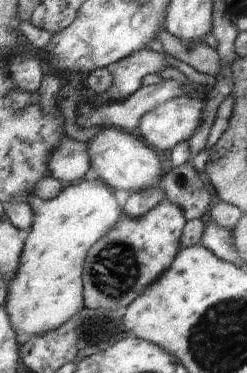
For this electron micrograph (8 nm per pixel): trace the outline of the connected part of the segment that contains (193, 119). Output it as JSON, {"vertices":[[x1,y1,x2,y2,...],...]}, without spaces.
{"vertices":[[186,95,171,98,145,112,136,123,137,132,153,149,170,150,176,143,186,142,199,123,203,102]]}

